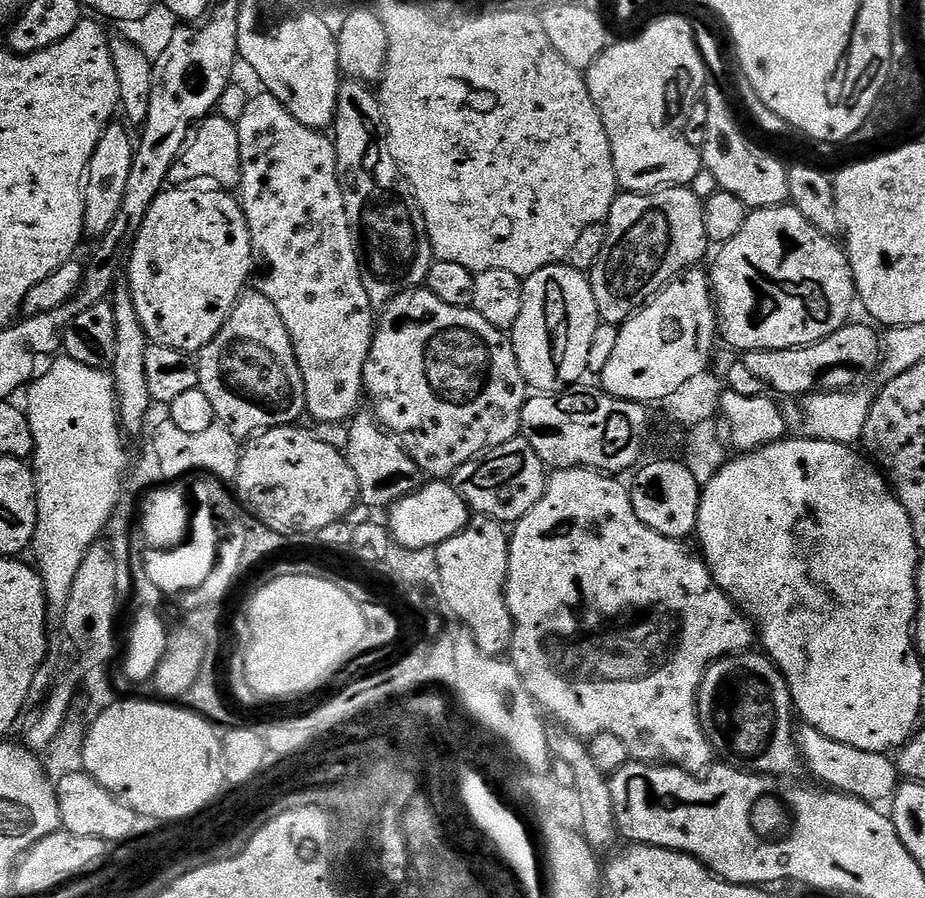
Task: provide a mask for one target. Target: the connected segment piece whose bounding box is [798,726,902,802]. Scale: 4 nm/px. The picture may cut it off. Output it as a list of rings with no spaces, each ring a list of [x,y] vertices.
[[[807,726],[801,729],[798,732],[800,755],[806,768],[821,780],[817,780],[821,785],[869,802],[888,802],[895,796],[902,776],[897,771],[897,761],[891,755],[858,750],[854,746],[834,742],[834,738],[826,738],[826,734]]]

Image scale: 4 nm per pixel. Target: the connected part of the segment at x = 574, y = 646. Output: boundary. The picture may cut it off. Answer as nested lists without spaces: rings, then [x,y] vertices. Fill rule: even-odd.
[[[562,468],[549,475],[548,485],[538,506],[517,520],[511,529],[508,541],[508,577],[504,593],[513,622],[510,662],[514,670],[518,670],[526,690],[549,717],[552,715],[556,719],[557,725],[581,738],[609,732],[614,734],[614,738],[622,738],[622,742],[626,742],[628,755],[633,761],[671,764],[686,772],[700,774],[713,763],[711,760],[714,757],[714,749],[704,734],[704,728],[700,725],[700,713],[696,710],[696,695],[700,683],[704,681],[704,670],[724,656],[749,651],[754,644],[754,625],[716,585],[712,572],[703,559],[699,555],[691,556],[684,547],[681,541],[671,540],[650,530],[650,526],[646,526],[646,522],[634,514],[629,485],[623,484],[620,478],[606,472],[597,472],[595,468]]]

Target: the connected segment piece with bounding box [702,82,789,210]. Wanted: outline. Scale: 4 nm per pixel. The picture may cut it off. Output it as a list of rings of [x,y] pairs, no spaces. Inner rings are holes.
[[[715,82],[704,85],[702,93],[702,108],[708,111],[708,121],[704,124],[704,148],[702,144],[702,166],[718,178],[720,191],[734,194],[734,198],[742,198],[742,202],[750,210],[758,208],[778,208],[789,203],[788,199],[788,170],[789,165],[783,164],[776,156],[771,156],[764,148],[759,148],[750,137],[744,136],[742,129],[736,125],[736,116],[728,105],[726,97],[720,93],[720,88]]]

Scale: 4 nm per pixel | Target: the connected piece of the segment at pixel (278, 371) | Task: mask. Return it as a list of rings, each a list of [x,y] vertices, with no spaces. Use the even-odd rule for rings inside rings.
[[[258,290],[245,291],[239,302],[232,307],[228,321],[218,330],[218,334],[198,353],[200,369],[200,389],[210,398],[210,406],[214,406],[217,421],[230,430],[237,438],[251,438],[268,428],[292,426],[301,415],[305,415],[304,383],[300,367],[294,354],[294,346],[290,342],[290,334],[274,310],[274,302],[266,298]]]

